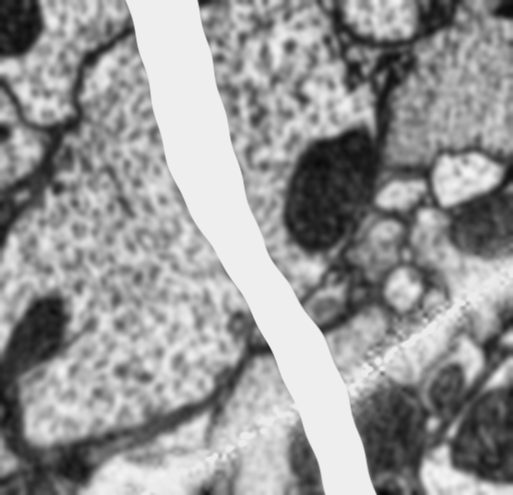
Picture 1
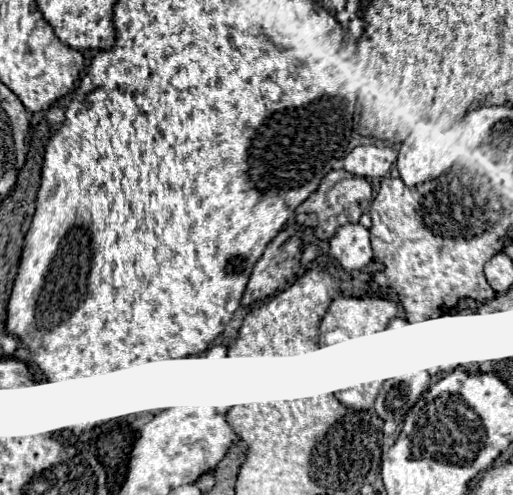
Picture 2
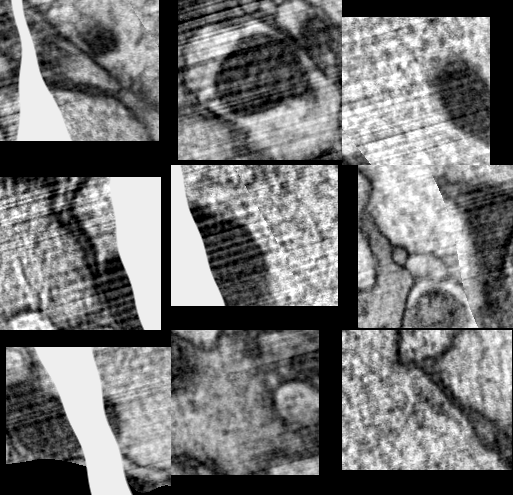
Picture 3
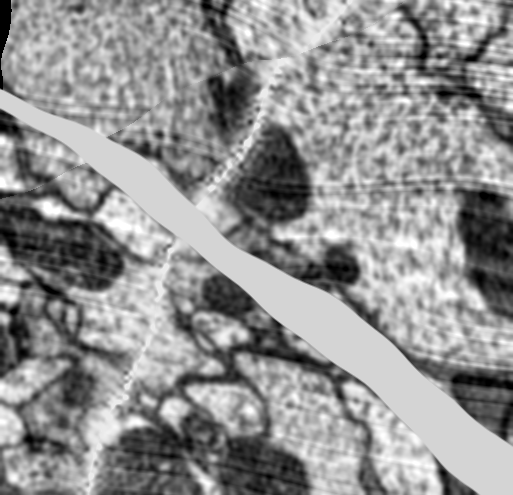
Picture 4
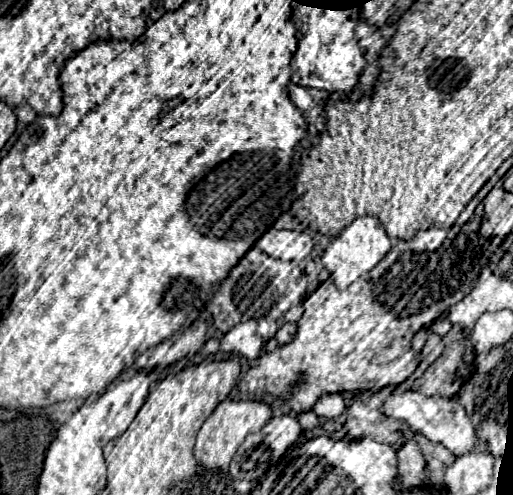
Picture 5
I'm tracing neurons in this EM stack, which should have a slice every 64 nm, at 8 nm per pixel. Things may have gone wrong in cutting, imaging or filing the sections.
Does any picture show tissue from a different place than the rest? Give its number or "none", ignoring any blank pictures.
none

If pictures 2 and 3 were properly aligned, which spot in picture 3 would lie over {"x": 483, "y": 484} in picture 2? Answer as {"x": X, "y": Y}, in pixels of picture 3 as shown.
{"x": 231, "y": 135}

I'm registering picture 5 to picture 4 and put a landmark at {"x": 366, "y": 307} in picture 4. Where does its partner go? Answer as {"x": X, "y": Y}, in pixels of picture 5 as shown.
{"x": 149, "y": 345}

